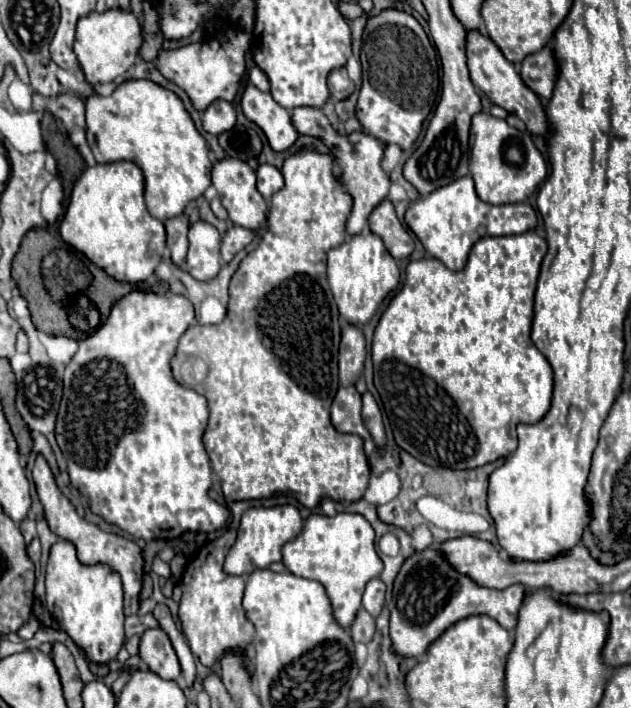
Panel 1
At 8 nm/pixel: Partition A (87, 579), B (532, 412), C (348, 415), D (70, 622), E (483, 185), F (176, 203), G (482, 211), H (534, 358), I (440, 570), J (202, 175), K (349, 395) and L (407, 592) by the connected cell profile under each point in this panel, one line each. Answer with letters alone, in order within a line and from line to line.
A D
B H
C K
E
F J
G
I L

